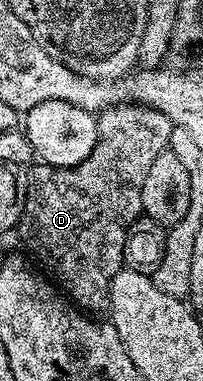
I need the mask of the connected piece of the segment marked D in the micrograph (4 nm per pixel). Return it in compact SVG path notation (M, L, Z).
M131 100L109 104L96 114L94 152L90 152L90 156L86 156L82 164L77 166L36 164L29 169L28 187L24 193L24 210L18 223L20 238L36 253L37 260L49 270L47 273L55 279L59 289L81 311L104 312L108 309L112 277L125 269L126 232L130 224L134 224L142 214L142 183L146 180L146 172L150 172L150 164L158 160L162 151L169 149L172 127L172 121L160 110L152 110Z

